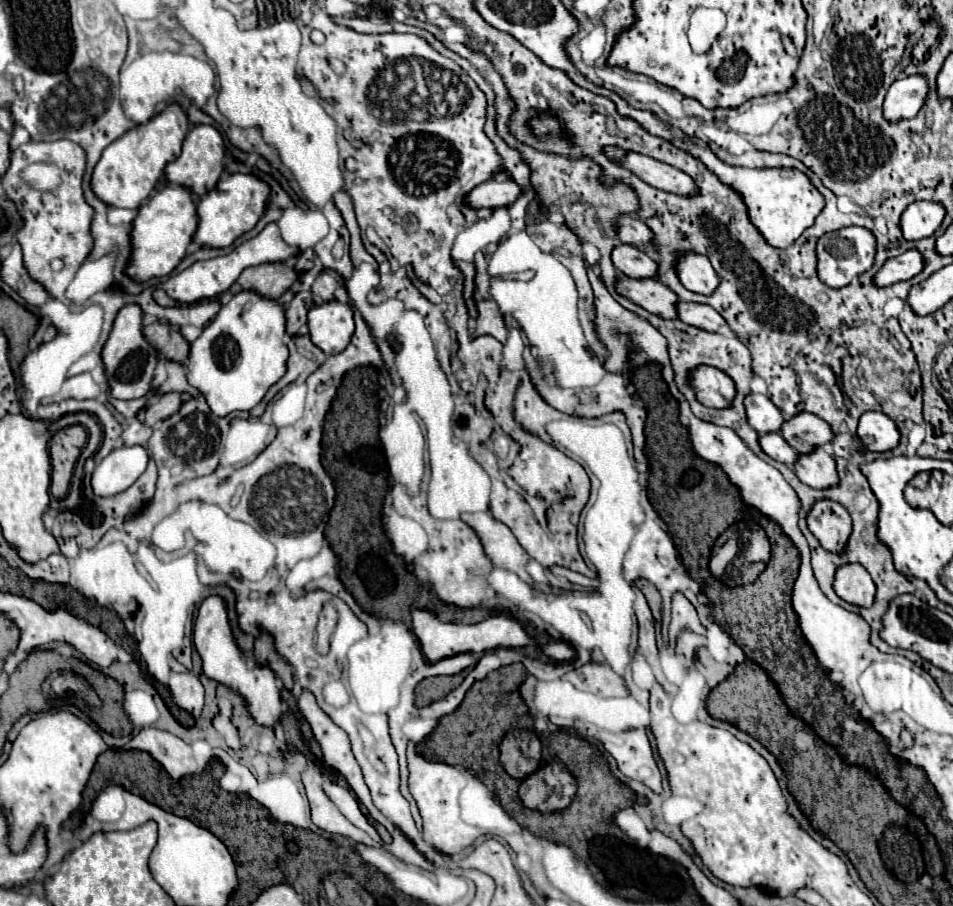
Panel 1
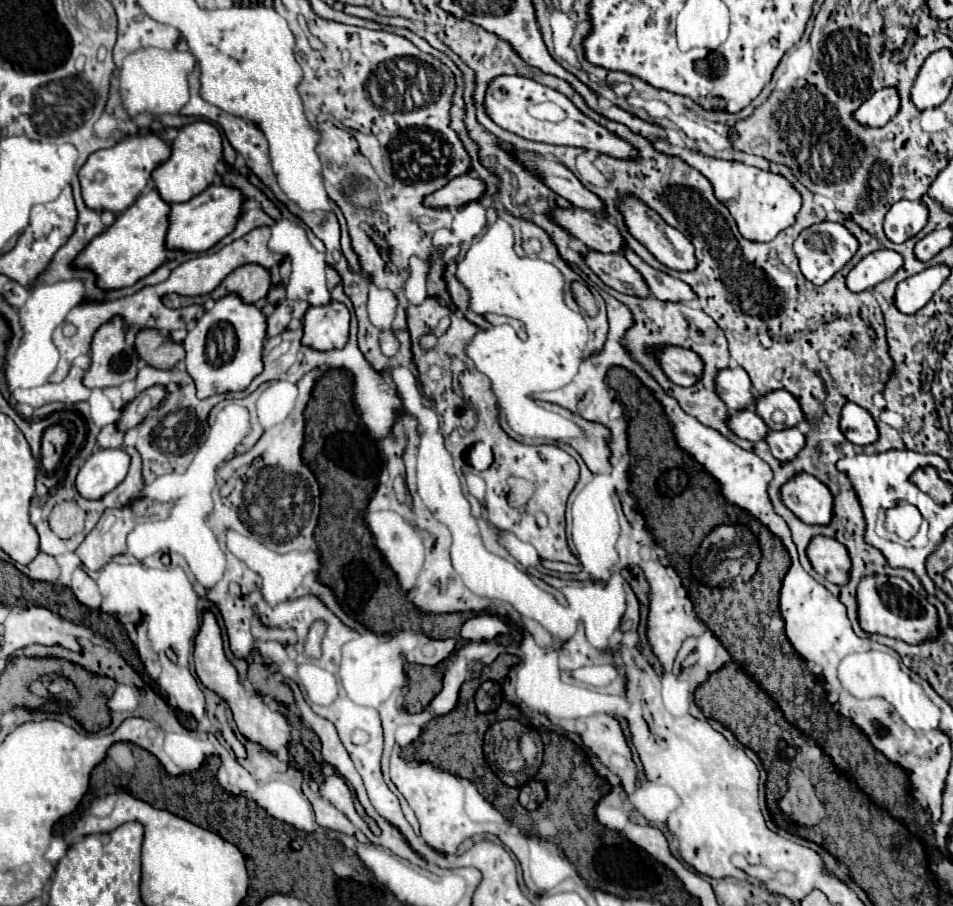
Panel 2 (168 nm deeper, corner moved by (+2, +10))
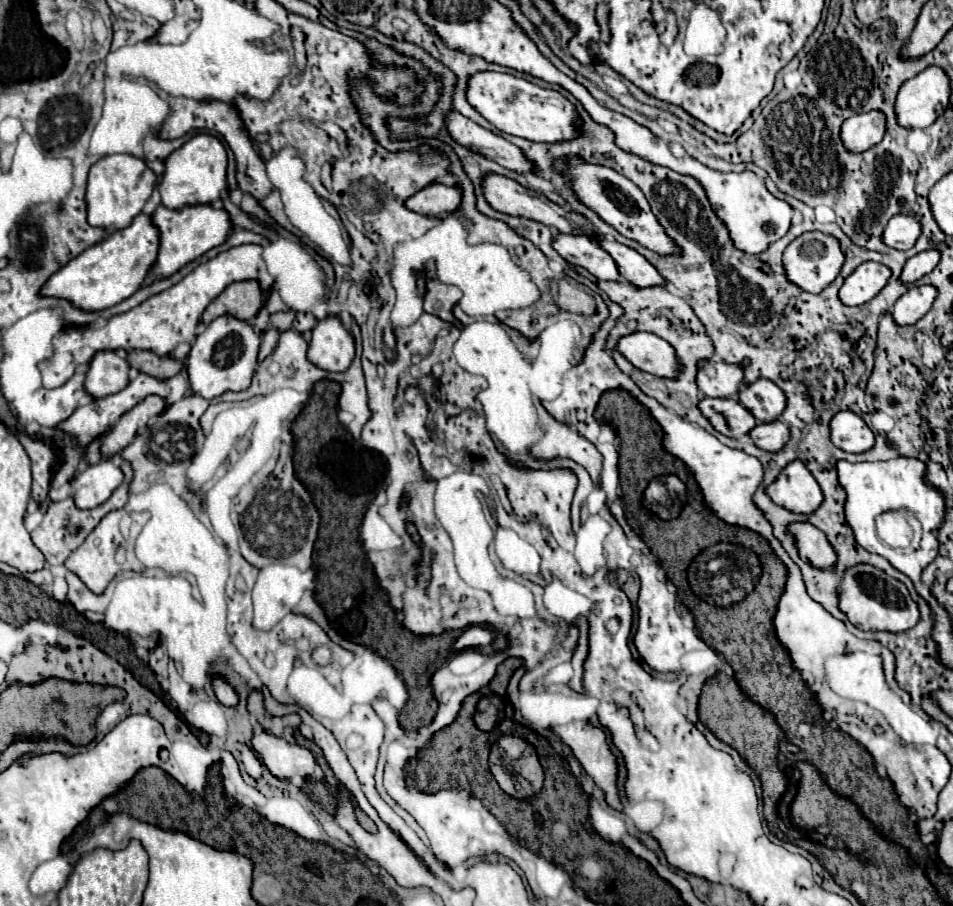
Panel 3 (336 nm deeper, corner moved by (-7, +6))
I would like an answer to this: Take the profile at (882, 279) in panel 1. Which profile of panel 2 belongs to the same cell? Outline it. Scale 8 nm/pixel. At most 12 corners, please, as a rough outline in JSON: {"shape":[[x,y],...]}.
{"shape":[[879,249],[847,275],[855,293],[895,275],[903,255]]}

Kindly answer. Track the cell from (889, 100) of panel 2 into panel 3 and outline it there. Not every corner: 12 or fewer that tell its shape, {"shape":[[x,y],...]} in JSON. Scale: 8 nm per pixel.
{"shape":[[880,111],[844,121],[840,139],[850,153],[882,141],[886,117]]}

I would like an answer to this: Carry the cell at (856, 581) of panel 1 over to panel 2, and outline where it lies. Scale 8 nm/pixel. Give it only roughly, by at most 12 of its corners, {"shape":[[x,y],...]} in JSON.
{"shape":[[813,537],[807,555],[821,577],[837,585],[851,575],[839,541]]}

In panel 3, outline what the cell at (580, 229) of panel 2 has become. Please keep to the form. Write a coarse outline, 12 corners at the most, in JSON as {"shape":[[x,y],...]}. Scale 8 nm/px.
{"shape":[[484,175],[486,201],[500,213],[540,221],[560,233],[590,235],[588,221],[544,195]]}

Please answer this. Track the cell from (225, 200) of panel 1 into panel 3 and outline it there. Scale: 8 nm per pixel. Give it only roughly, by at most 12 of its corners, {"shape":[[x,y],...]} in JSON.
{"shape":[[158,205],[154,279],[226,241],[230,215],[212,205]]}

